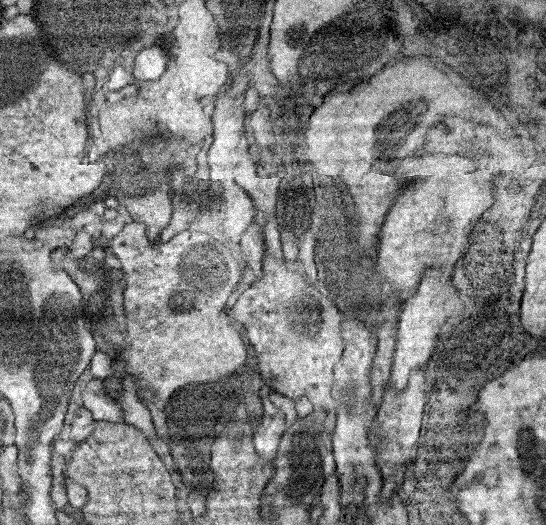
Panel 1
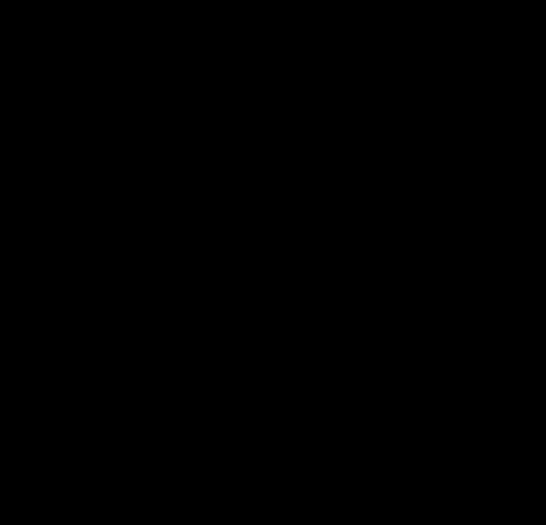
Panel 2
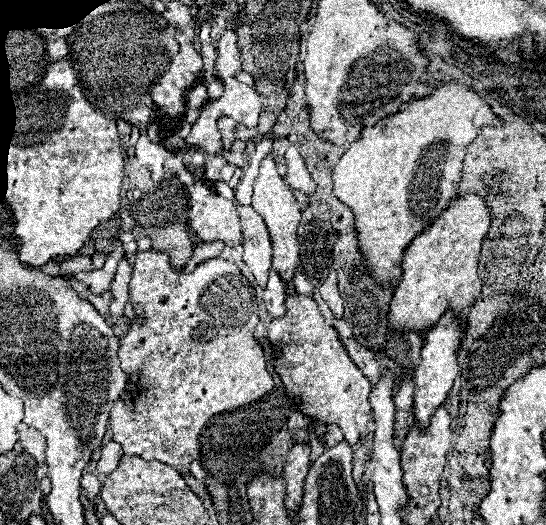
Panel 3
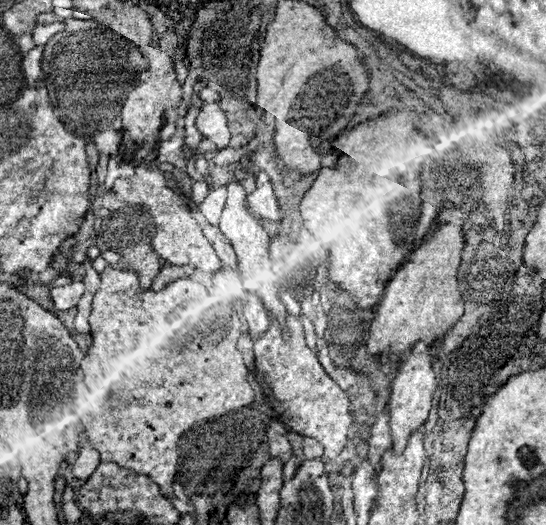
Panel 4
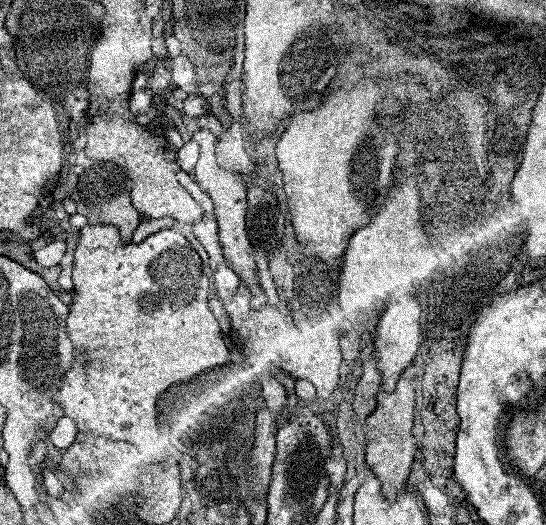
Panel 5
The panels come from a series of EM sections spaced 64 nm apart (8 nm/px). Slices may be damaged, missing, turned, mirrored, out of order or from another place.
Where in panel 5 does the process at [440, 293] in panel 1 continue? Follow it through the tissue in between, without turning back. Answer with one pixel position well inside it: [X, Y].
[397, 340]

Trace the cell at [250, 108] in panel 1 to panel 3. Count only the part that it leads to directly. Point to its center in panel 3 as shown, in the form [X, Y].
[282, 127]

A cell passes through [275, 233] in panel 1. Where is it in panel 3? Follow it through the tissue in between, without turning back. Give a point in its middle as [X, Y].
[302, 287]

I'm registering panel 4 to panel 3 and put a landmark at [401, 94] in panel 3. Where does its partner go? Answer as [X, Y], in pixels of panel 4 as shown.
[352, 107]

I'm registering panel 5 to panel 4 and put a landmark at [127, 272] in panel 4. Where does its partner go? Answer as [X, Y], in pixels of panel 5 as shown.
[107, 227]

